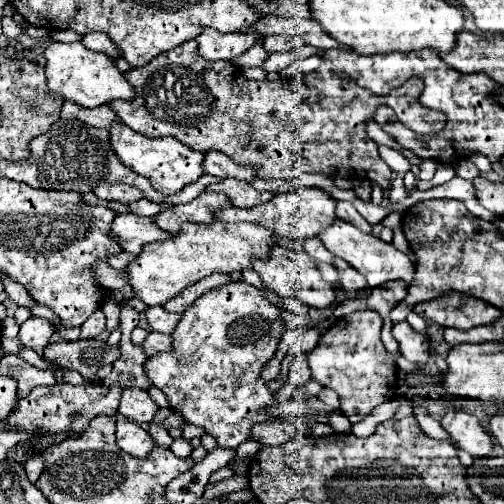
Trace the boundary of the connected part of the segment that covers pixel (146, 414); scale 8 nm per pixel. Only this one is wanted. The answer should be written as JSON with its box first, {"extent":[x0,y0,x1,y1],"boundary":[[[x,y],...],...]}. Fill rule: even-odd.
{"extent":[118,388,158,422],"boundary":[[[124,388],[122,402],[118,412],[134,422],[150,422],[158,410],[158,404],[148,396],[146,390],[138,388]]]}

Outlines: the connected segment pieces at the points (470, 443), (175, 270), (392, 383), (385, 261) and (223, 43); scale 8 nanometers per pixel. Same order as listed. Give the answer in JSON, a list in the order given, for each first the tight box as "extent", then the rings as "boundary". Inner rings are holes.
[{"extent":[442,410,492,458],"boundary":[[[450,410],[442,416],[442,426],[446,432],[460,444],[462,450],[472,454],[474,458],[478,456],[490,456],[492,450],[492,438],[490,434],[482,428],[480,420],[464,410]]]},{"extent":[124,222,274,306],"boundary":[[[186,222],[186,224],[182,224],[180,232],[170,236],[168,240],[144,244],[142,252],[126,266],[124,274],[128,276],[128,282],[132,286],[134,296],[140,298],[146,306],[156,306],[156,304],[164,304],[166,300],[170,300],[172,296],[182,292],[186,286],[196,284],[198,280],[202,280],[202,278],[206,278],[206,276],[210,276],[214,272],[230,274],[234,270],[250,268],[252,258],[264,258],[272,244],[274,244],[272,232],[268,232],[268,228],[260,228],[256,224],[248,224],[248,222],[238,222],[238,224],[228,224],[228,222],[194,224],[194,222]]]},{"extent":[308,310,396,424],"boundary":[[[356,310],[338,318],[308,354],[312,378],[338,392],[342,400],[340,410],[352,424],[364,420],[376,406],[396,396],[396,362],[382,343],[382,326],[383,319],[376,310]]]},{"extent":[318,220,414,288],"boundary":[[[334,220],[334,224],[330,224],[326,230],[322,230],[318,234],[318,240],[324,244],[324,248],[328,248],[334,256],[346,260],[350,266],[354,266],[368,282],[370,288],[380,286],[384,282],[390,280],[404,280],[406,284],[412,282],[414,278],[414,266],[410,262],[410,258],[396,250],[392,244],[382,242],[380,238],[376,238],[374,234],[366,234],[360,228],[356,228],[354,224],[350,224],[348,220]]]},{"extent":[194,28,260,60],"boundary":[[[202,28],[202,32],[194,38],[198,44],[198,54],[204,60],[232,60],[236,56],[240,56],[242,52],[246,52],[256,40],[260,38],[260,34],[256,32],[248,32],[248,34],[222,34],[218,30],[212,28]]]}]

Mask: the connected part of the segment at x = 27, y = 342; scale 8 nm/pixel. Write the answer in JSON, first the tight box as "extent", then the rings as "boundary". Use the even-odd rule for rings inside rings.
{"extent":[18,318,54,354],"boundary":[[[28,318],[18,332],[18,338],[24,346],[36,350],[38,354],[42,354],[44,346],[50,342],[50,336],[54,334],[54,326],[46,320],[46,318]]]}

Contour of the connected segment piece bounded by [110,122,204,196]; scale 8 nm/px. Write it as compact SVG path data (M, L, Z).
M112 122L110 126L110 148L116 152L116 156L126 168L148 178L152 182L152 188L164 196L180 192L186 184L196 182L204 174L202 170L204 154L202 152L190 150L188 146L184 146L180 140L172 136L166 136L166 138L140 136L122 122Z

